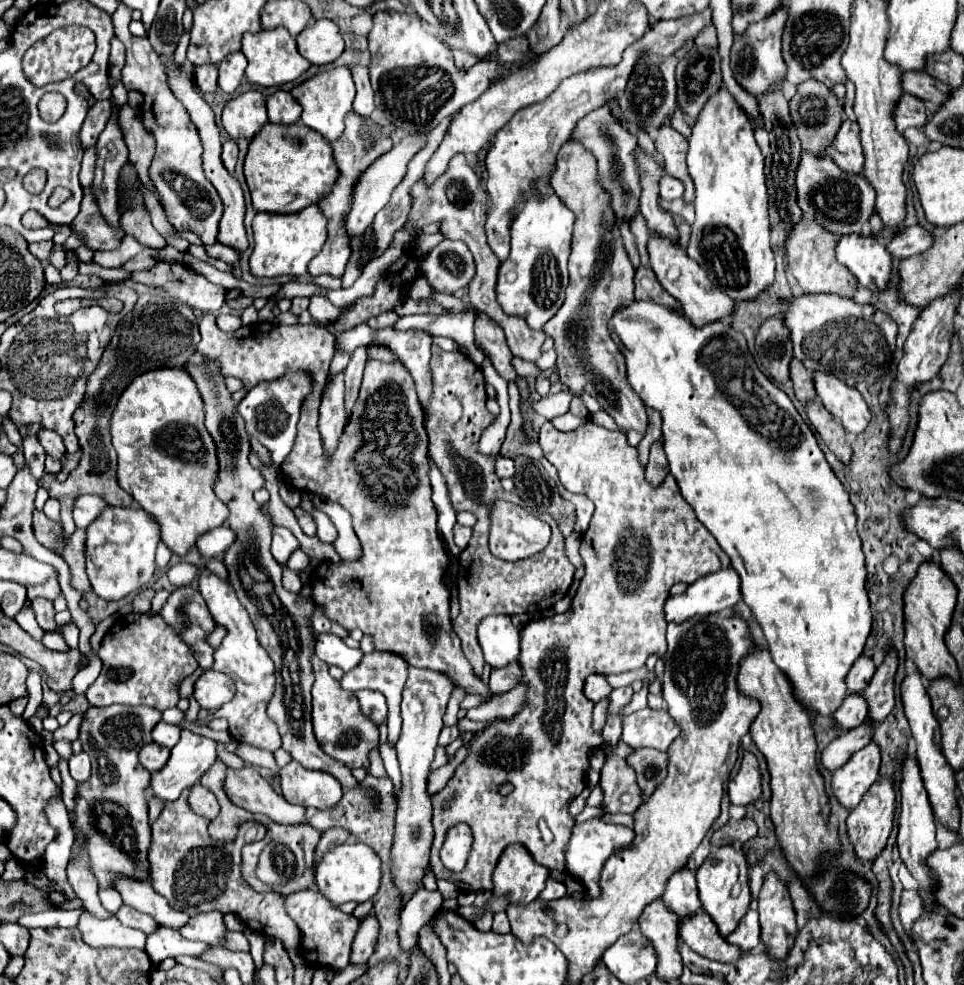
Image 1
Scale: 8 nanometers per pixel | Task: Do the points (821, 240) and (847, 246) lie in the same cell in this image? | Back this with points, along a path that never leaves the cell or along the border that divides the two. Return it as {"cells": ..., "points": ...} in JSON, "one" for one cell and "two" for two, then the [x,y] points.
{"cells":"two","points":[[837,240],[837,247],[835,248],[837,260],[853,273],[853,276],[858,280],[859,286]]}

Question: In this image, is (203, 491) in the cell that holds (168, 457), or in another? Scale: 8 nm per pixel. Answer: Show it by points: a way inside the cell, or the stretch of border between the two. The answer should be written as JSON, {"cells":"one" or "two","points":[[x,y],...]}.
{"cells":"one","points":[[179,482]]}

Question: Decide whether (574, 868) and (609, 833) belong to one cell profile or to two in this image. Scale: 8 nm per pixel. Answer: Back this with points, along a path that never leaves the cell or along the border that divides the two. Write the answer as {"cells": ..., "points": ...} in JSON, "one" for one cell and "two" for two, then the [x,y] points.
{"cells":"one","points":[[600,838]]}

